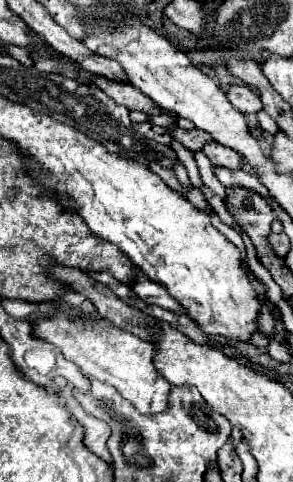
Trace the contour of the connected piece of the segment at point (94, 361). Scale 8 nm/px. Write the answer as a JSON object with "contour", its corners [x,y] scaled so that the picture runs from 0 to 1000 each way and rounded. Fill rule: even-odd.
{"contour":[[[195,651],[181,660],[147,660],[113,676],[113,697],[195,718],[208,734],[256,751],[283,780],[311,788],[358,793],[440,830],[474,859],[536,859],[577,846],[584,797],[536,772],[529,739],[536,722],[440,689],[413,689],[338,651]]]}

